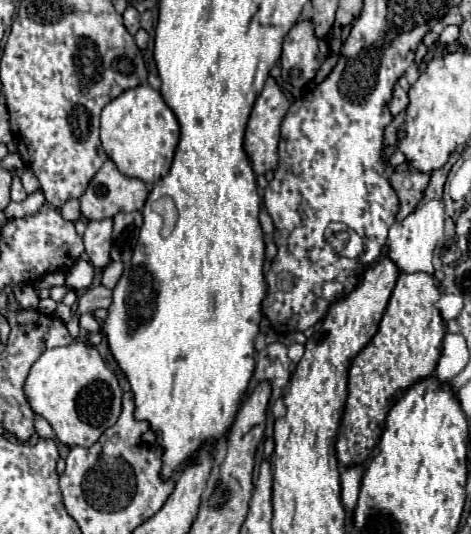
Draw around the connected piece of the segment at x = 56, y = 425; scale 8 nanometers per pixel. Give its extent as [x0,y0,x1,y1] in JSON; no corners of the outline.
[25,340,121,446]

